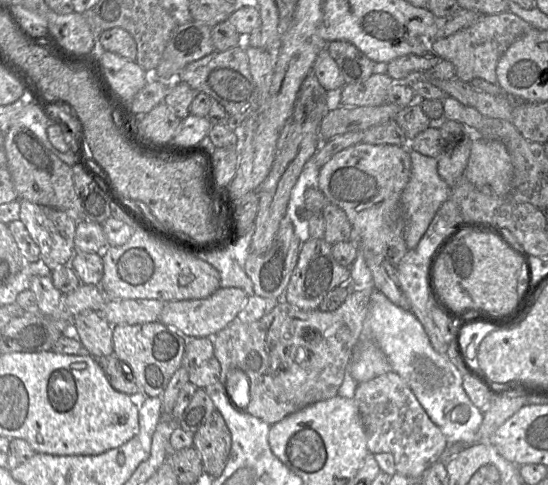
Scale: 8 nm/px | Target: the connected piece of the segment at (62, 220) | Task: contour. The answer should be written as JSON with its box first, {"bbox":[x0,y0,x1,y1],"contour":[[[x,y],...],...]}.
{"bbox":[19,199,78,272],"contour":[[[25,199],[20,201],[19,220],[24,224],[30,236],[40,249],[40,264],[50,272],[60,266],[69,265],[75,254],[74,238],[78,221],[63,211],[38,205]]]}

